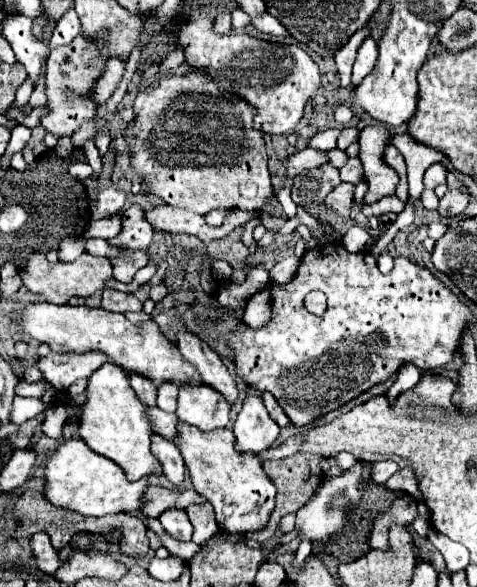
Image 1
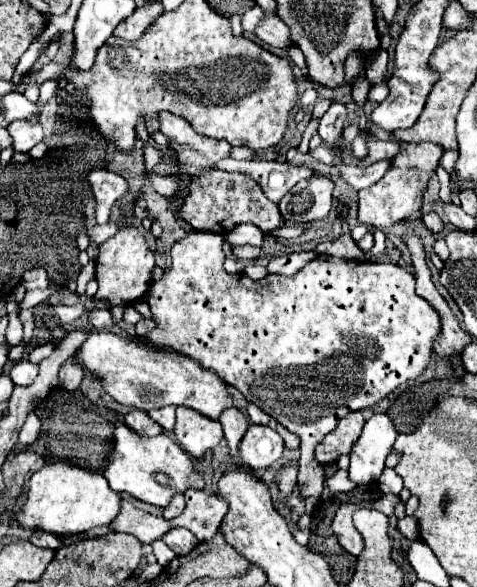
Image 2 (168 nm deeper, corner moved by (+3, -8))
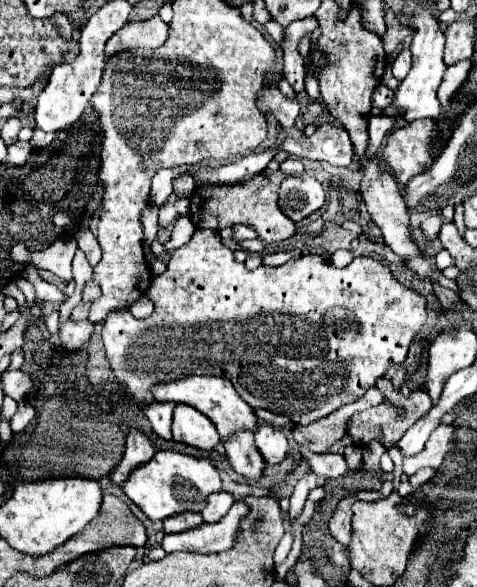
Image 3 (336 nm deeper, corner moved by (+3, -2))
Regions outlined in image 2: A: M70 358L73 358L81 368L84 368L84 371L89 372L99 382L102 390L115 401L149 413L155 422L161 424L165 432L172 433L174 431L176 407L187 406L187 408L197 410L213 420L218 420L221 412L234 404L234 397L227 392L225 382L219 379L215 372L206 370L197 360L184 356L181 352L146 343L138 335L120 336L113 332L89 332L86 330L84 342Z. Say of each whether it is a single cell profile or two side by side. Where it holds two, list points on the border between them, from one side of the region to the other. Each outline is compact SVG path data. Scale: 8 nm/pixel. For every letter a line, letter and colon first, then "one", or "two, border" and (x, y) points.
A: two, border (175, 407), (172, 404), (163, 405), (147, 412)

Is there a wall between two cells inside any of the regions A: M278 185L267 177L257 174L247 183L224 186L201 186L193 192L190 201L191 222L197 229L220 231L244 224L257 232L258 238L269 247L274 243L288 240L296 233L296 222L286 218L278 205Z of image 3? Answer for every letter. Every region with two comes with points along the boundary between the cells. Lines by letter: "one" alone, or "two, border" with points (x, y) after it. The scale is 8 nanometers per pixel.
A: one

